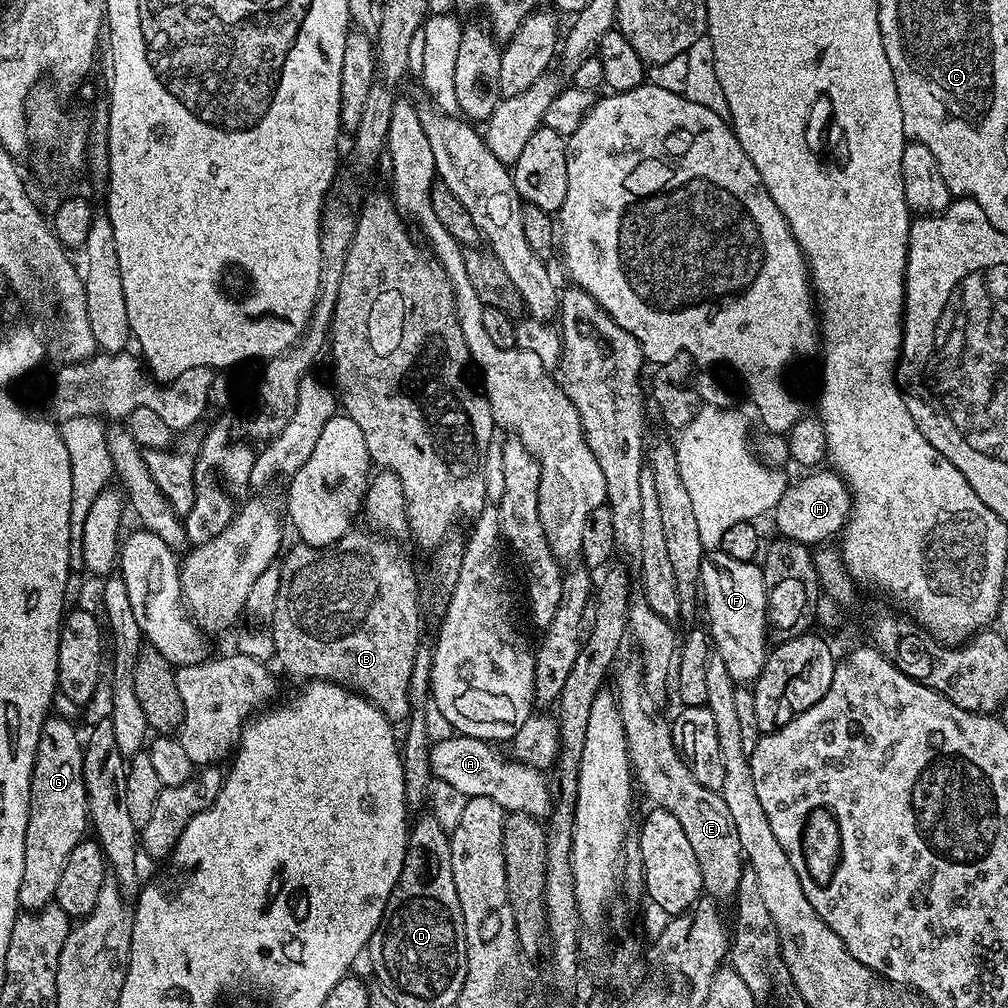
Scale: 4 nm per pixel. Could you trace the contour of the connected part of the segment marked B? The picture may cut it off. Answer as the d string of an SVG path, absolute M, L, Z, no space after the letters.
M350 530L338 542L328 544L324 548L311 548L303 542L296 542L296 545L288 552L288 557L280 564L281 585L278 586L277 597L271 608L272 628L270 635L273 640L274 660L284 667L288 676L293 676L299 682L310 680L330 680L334 684L343 684L344 687L352 689L366 697L378 710L382 710L385 716L393 722L407 721L412 707L410 706L410 669L414 664L414 654L421 645L420 640L420 604L416 601L416 576L412 573L407 562L400 557L400 548L391 544L389 537L384 534L377 534L375 531L356 532Z

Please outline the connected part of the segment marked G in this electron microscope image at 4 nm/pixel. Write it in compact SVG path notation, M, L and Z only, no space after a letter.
M56 714L45 720L34 770L30 782L30 814L26 822L26 862L22 870L22 886L18 890L21 909L47 908L56 899L58 882L62 879L62 866L70 858L70 850L85 839L89 831L86 786L83 784L82 736L68 720Z

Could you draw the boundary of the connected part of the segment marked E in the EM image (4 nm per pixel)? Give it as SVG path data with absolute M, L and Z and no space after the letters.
M633 662L625 668L617 667L616 704L622 714L622 726L626 730L628 753L635 779L644 787L644 792L653 801L655 807L664 808L682 826L690 847L694 850L694 858L698 858L698 870L702 870L704 892L713 901L730 901L737 895L739 880L743 876L746 857L740 851L738 830L734 827L734 817L730 814L730 806L721 798L719 792L710 790L690 774L688 763L676 748L672 738L672 725L669 717L660 716L656 709L657 701L648 692L644 684L644 673L639 663Z

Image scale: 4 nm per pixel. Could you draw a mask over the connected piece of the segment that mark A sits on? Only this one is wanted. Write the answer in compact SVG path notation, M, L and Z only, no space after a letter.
M448 734L445 740L440 740L431 745L428 749L430 766L432 774L436 780L445 780L460 791L464 797L485 796L486 798L494 798L494 802L498 802L498 806L502 806L507 813L509 812L525 812L537 818L547 817L552 811L552 789L550 780L541 769L532 768L528 764L523 764L520 760L512 759L511 755L499 752L495 743L479 740L478 738L470 738L459 734Z

